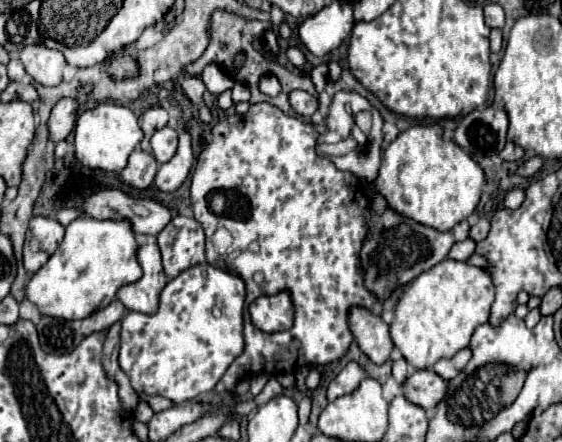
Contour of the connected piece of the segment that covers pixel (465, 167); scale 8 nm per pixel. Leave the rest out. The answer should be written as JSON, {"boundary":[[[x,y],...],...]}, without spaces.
{"boundary":[[[415,125],[399,133],[399,137],[385,149],[381,169],[375,179],[377,191],[385,195],[385,199],[389,201],[389,207],[395,213],[407,219],[413,219],[421,225],[433,227],[437,231],[451,231],[457,223],[465,221],[475,211],[483,185],[485,185],[483,169],[455,141],[445,139],[443,129],[439,125]]]}

